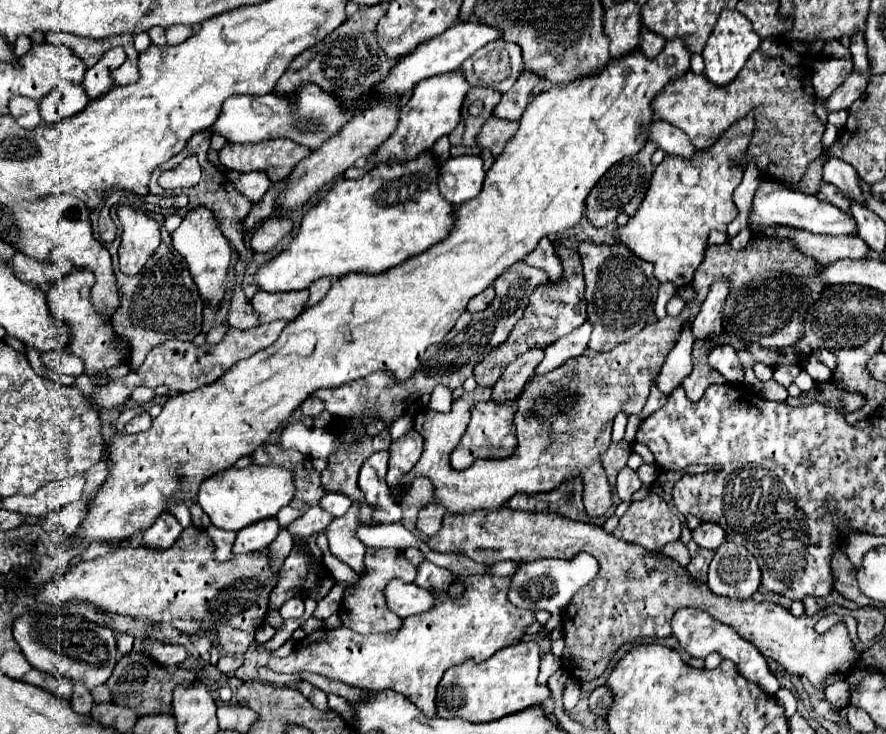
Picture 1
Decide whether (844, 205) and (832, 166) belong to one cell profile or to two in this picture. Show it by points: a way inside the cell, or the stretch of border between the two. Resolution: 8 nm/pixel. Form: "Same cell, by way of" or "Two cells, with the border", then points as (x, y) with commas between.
Two cells, with the border (823, 182), (829, 183), (830, 185), (836, 187), (836, 189), (840, 190), (851, 202)

